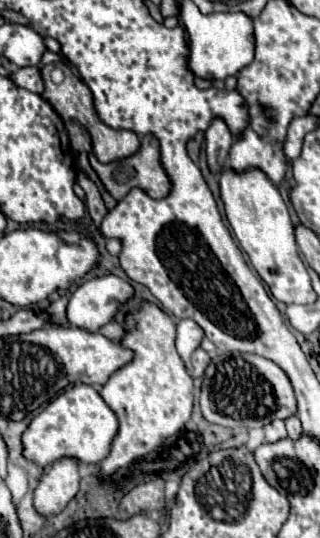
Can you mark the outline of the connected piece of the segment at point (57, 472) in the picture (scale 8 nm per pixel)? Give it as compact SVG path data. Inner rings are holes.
M62 458L46 468L36 490L34 490L34 508L42 516L60 514L66 504L78 492L78 462L72 458Z

